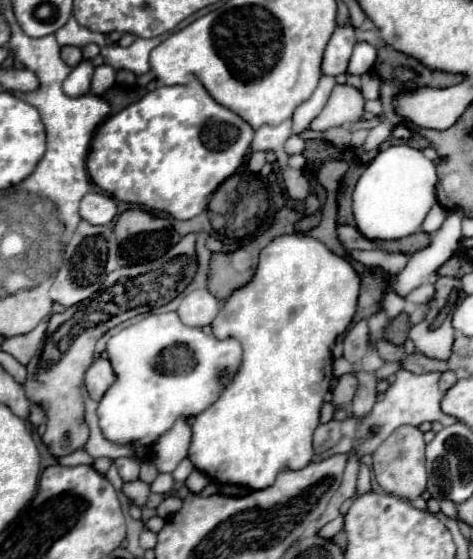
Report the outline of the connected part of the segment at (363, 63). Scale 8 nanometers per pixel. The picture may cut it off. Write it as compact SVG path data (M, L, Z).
M357 42L355 48L353 48L353 54L349 58L349 66L347 66L347 74L365 74L373 68L375 64L375 58L377 58L377 50L367 44L367 42Z

